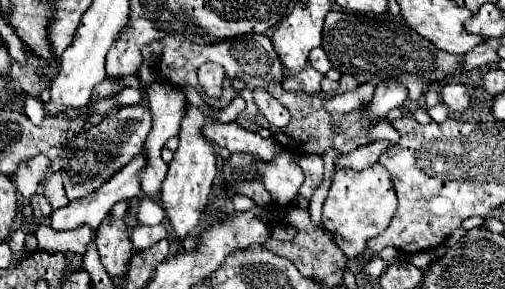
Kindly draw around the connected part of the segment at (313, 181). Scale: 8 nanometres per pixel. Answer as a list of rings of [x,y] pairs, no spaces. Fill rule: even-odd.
[[[301,155],[299,159],[299,165],[305,173],[305,181],[299,189],[299,195],[305,197],[305,199],[311,199],[313,197],[313,191],[321,185],[323,181],[323,157],[321,155]]]

